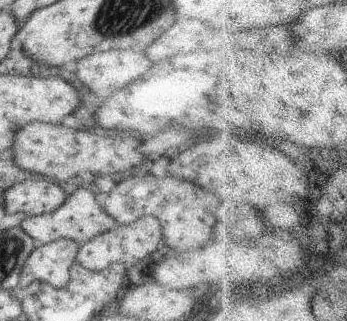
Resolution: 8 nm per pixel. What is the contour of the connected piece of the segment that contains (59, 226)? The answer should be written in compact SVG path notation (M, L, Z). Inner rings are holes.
M81 188L68 192L68 195L55 211L40 216L28 216L21 223L21 228L36 242L36 245L47 244L59 239L71 239L78 245L94 239L97 235L110 231L114 219L104 213L104 209L96 203L96 197Z

